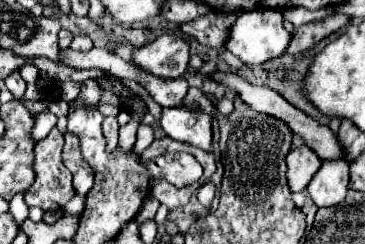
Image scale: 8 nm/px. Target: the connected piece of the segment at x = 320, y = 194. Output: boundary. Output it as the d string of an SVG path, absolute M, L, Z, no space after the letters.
M325 160L319 172L313 176L313 180L307 186L307 192L315 206L329 208L337 206L345 200L349 186L349 164L343 160Z

